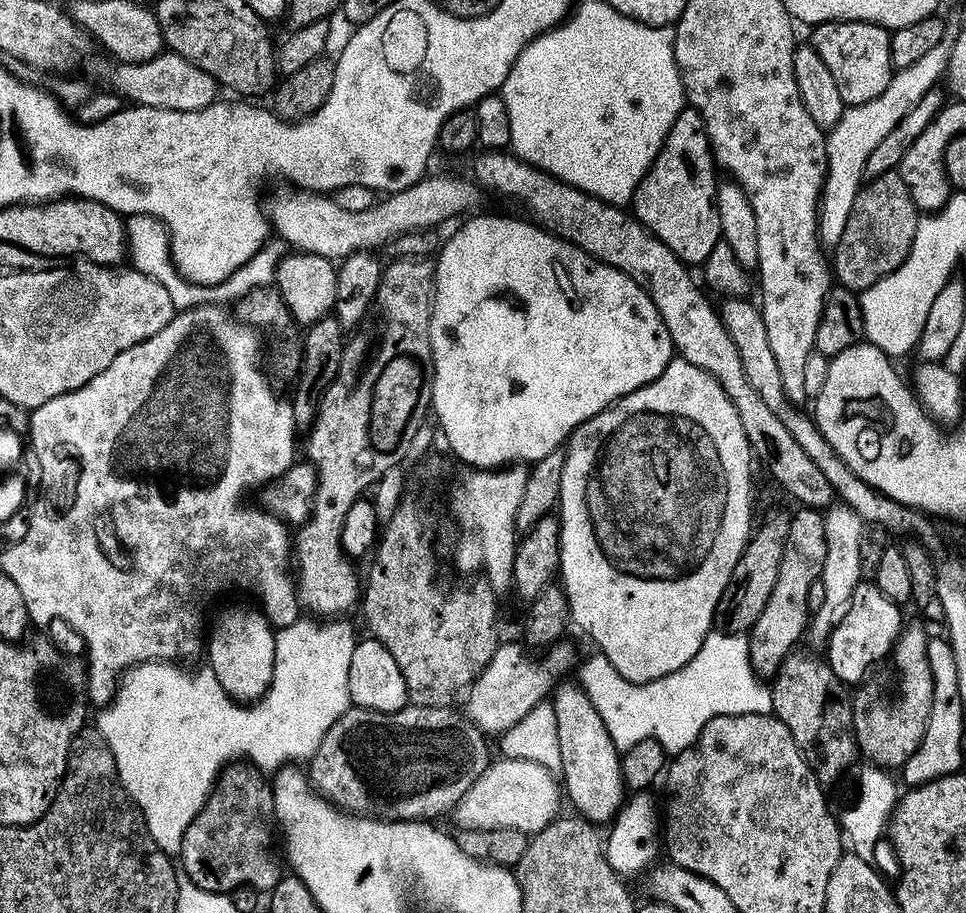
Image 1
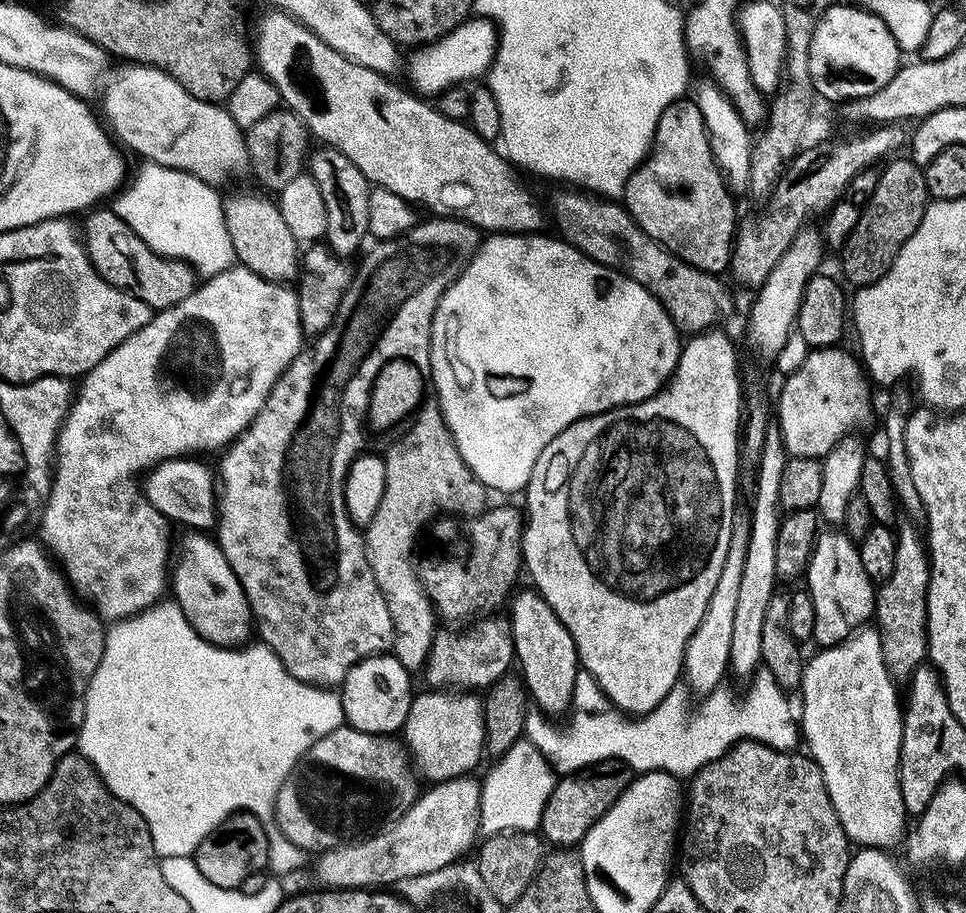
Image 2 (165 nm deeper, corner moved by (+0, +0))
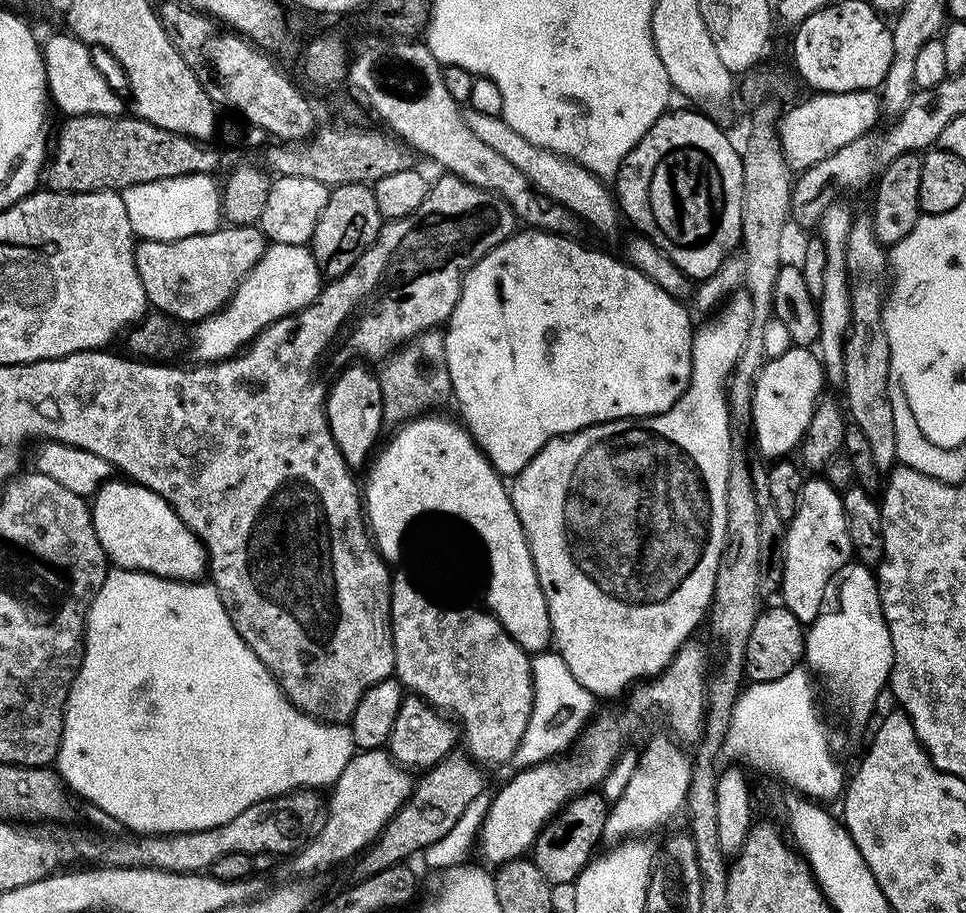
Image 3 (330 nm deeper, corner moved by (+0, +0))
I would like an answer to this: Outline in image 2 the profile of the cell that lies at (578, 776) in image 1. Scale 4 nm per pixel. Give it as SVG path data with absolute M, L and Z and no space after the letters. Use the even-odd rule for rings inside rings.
M535 590L519 592L517 591L510 600L510 608L512 604L512 616L510 615L512 641L516 647L514 660L518 668L520 664L518 672L523 679L531 703L545 716L557 718L556 716L562 715L564 711L567 713L573 707L572 698L575 696L575 678L581 670L580 659L574 646L574 638L570 638L570 630L566 630L566 626L562 626L558 614L554 614L552 607L544 601L544 597L539 592Z

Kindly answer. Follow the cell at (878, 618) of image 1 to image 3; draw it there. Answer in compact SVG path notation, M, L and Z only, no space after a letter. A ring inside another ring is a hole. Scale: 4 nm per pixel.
M826 479L803 481L800 490L800 499L796 505L796 514L787 521L785 527L785 573L778 593L783 607L798 618L798 622L805 626L813 624L820 609L824 607L826 593L834 579L837 568L849 563L853 559L852 543L844 517L844 497Z

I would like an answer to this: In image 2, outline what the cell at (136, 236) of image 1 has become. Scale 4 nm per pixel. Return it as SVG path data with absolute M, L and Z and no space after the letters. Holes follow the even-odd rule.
M144 166L132 185L129 183L111 201L110 207L160 256L186 260L201 277L217 276L237 263L236 250L224 220L222 196L217 189L194 174Z

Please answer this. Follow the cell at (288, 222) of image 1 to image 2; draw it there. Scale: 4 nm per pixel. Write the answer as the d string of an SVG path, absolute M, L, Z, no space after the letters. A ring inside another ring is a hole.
M143 62L133 63L106 88L102 92L103 123L129 153L137 152L160 168L189 172L213 186L220 186L231 172L249 163L245 133L227 107L194 98L182 82L162 69Z

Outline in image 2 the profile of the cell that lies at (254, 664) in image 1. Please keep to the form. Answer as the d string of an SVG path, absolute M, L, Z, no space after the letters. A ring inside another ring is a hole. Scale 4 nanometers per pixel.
M189 531L189 536L180 544L180 557L175 557L174 567L170 572L170 592L173 592L174 603L184 612L184 617L194 626L194 630L202 638L221 648L234 648L249 643L254 632L252 611L248 605L246 594L242 590L242 582L238 582L238 574L230 570L230 562L226 562L226 554L222 554L219 543L203 531Z

